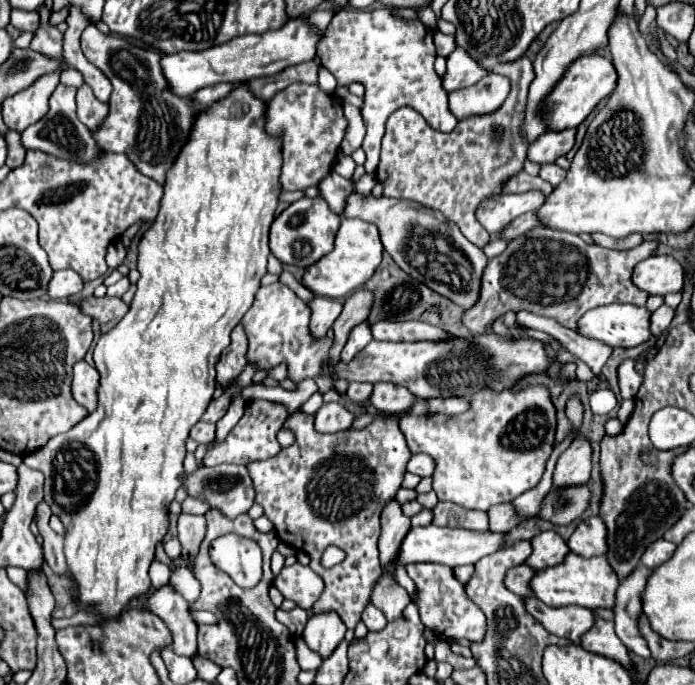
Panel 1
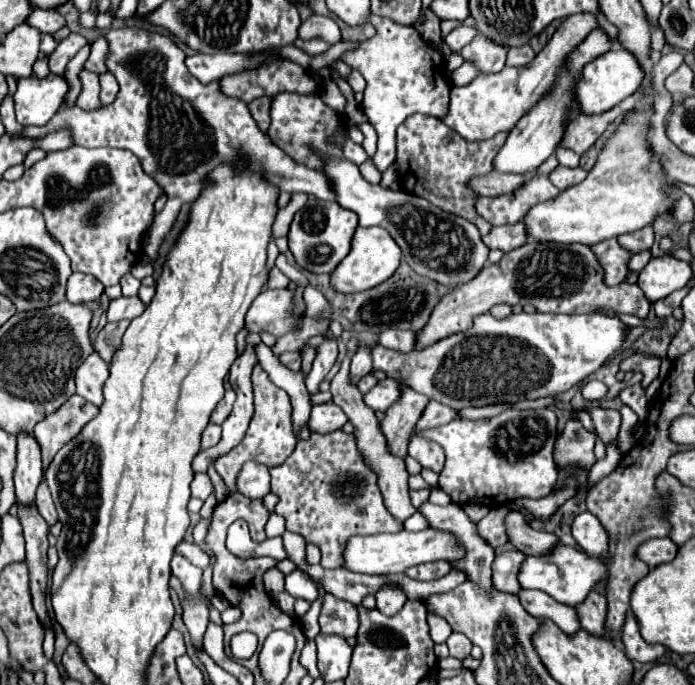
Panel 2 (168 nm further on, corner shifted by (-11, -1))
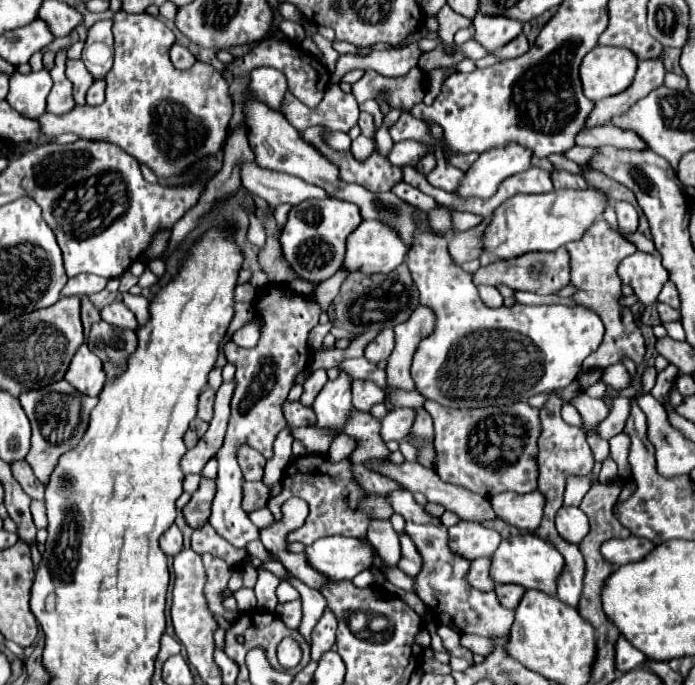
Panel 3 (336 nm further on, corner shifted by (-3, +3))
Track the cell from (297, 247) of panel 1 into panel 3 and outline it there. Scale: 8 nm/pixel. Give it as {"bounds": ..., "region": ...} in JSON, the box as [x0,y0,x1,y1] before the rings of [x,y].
{"bounds":[279,198,363,282],"region":[[[333,198],[305,200],[291,208],[287,224],[281,232],[279,242],[283,248],[283,256],[301,278],[311,282],[323,282],[341,268],[345,256],[345,240],[359,222],[363,222],[359,208],[351,202]]]}

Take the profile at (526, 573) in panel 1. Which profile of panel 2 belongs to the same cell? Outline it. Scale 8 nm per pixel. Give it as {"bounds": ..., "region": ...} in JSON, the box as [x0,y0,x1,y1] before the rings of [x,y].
{"bounds":[493,550,525,594],"region":[[[501,550],[493,560],[493,588],[507,594],[517,594],[521,590],[517,582],[519,566],[525,560],[525,554],[519,550]]]}

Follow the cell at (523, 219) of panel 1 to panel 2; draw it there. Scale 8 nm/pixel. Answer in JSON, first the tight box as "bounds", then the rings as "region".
{"bounds":[483,222,527,254],"region":[[[521,222],[513,226],[495,226],[487,236],[483,236],[483,242],[489,246],[489,250],[501,250],[507,254],[527,242],[525,226]]]}

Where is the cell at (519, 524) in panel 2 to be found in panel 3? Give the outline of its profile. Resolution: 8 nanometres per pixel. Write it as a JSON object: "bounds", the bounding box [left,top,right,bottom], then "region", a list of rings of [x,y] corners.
{"bounds":[383,462,497,522],"region":[[[387,462],[387,468],[383,468],[383,474],[385,476],[391,476],[395,478],[397,482],[401,482],[407,490],[411,492],[421,492],[427,496],[429,502],[437,502],[437,504],[443,504],[447,510],[455,512],[461,520],[471,520],[471,522],[489,522],[489,520],[497,520],[497,514],[493,512],[491,504],[487,498],[475,494],[475,492],[469,492],[465,488],[459,488],[459,486],[453,486],[453,484],[447,484],[443,480],[439,480],[437,472],[431,470],[431,468],[425,468],[421,466],[419,462],[405,462],[401,466],[395,466],[393,462]]]}

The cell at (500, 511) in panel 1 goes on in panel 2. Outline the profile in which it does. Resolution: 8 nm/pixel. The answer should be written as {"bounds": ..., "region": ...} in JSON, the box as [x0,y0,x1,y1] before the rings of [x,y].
{"bounds":[477,506,509,548],"region":[[[499,506],[499,508],[491,508],[489,514],[477,522],[479,528],[479,536],[483,536],[483,540],[487,540],[487,544],[491,544],[491,548],[501,548],[507,544],[507,534],[505,534],[505,526],[503,526],[503,516],[509,512],[509,508]]]}

